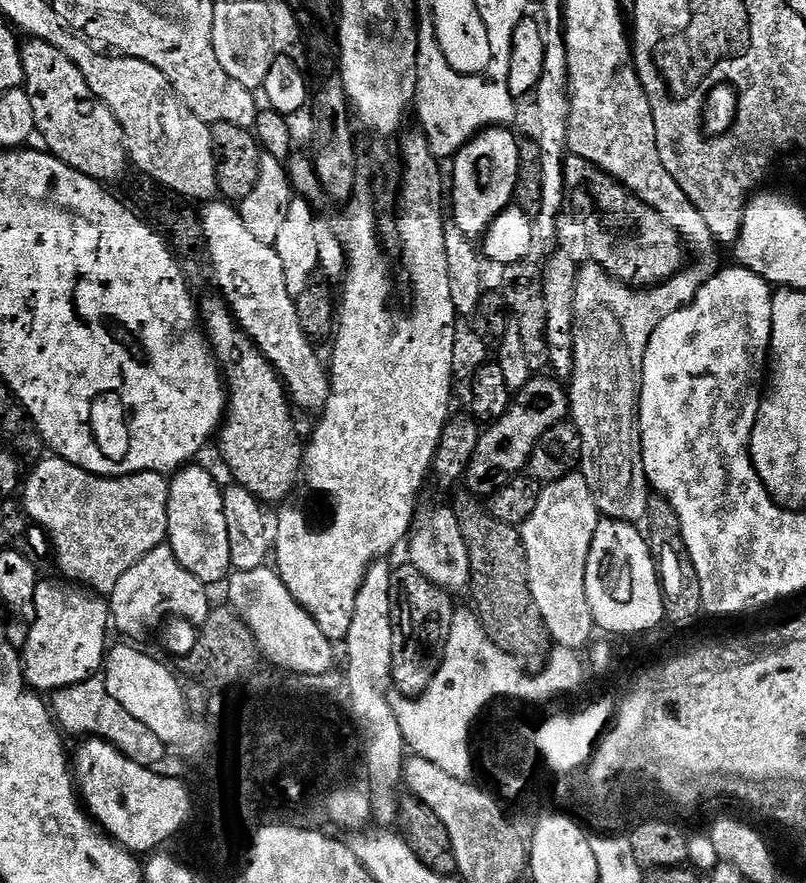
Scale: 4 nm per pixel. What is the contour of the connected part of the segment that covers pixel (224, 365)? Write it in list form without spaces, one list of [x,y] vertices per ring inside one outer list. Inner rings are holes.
[[[216,298],[216,300],[206,301],[205,304],[201,303],[198,308],[198,315],[202,321],[203,327],[206,329],[206,339],[208,343],[212,345],[212,354],[216,358],[216,363],[220,365],[220,370],[226,385],[226,391],[228,393],[226,415],[218,429],[218,441],[220,440],[220,452],[224,455],[224,464],[232,471],[231,479],[235,481],[235,483],[241,484],[243,488],[253,492],[257,500],[263,502],[265,505],[271,506],[271,504],[276,504],[279,500],[284,500],[291,494],[292,487],[295,486],[296,480],[298,484],[298,477],[301,475],[302,465],[304,463],[305,449],[302,447],[302,440],[300,444],[300,436],[296,433],[296,424],[292,421],[292,412],[294,413],[294,408],[290,403],[290,396],[286,391],[286,385],[284,381],[280,379],[279,374],[276,372],[275,368],[273,368],[267,357],[259,351],[253,341],[249,339],[247,333],[240,328],[240,325],[238,325],[237,320],[233,316],[232,310],[223,299]]]

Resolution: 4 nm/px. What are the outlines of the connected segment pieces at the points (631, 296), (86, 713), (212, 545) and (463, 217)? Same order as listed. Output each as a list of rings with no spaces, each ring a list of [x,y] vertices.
[[[597,264],[579,265],[573,300],[574,370],[570,381],[570,420],[581,436],[579,471],[594,494],[594,502],[601,517],[635,525],[639,525],[647,517],[650,485],[638,439],[640,379],[646,346],[660,323],[670,318],[670,314],[685,308],[698,294],[701,285],[700,274],[693,269],[692,274],[677,272],[664,283],[654,284],[645,290],[620,283]]]
[[[99,675],[90,676],[87,680],[78,682],[69,688],[61,688],[59,692],[51,693],[50,711],[59,727],[69,737],[95,738],[107,740],[114,745],[123,756],[128,756],[147,768],[156,768],[159,760],[166,753],[166,746],[138,718],[134,718],[124,709],[123,704],[114,702],[106,690],[103,679]]]
[[[185,466],[171,477],[168,485],[168,539],[167,547],[172,549],[174,558],[178,558],[178,562],[182,562],[182,566],[186,570],[190,570],[190,574],[194,574],[194,578],[198,578],[205,586],[213,586],[212,584],[223,585],[228,580],[230,573],[233,571],[232,559],[230,558],[230,534],[226,530],[226,514],[224,513],[224,493],[221,485],[216,485],[216,480],[204,468],[196,468],[197,466]]]
[[[489,126],[473,135],[472,141],[461,143],[452,164],[452,178],[450,174],[450,216],[462,232],[471,238],[483,237],[488,227],[513,203],[516,196],[516,183],[518,182],[518,136],[507,132],[504,128]]]

